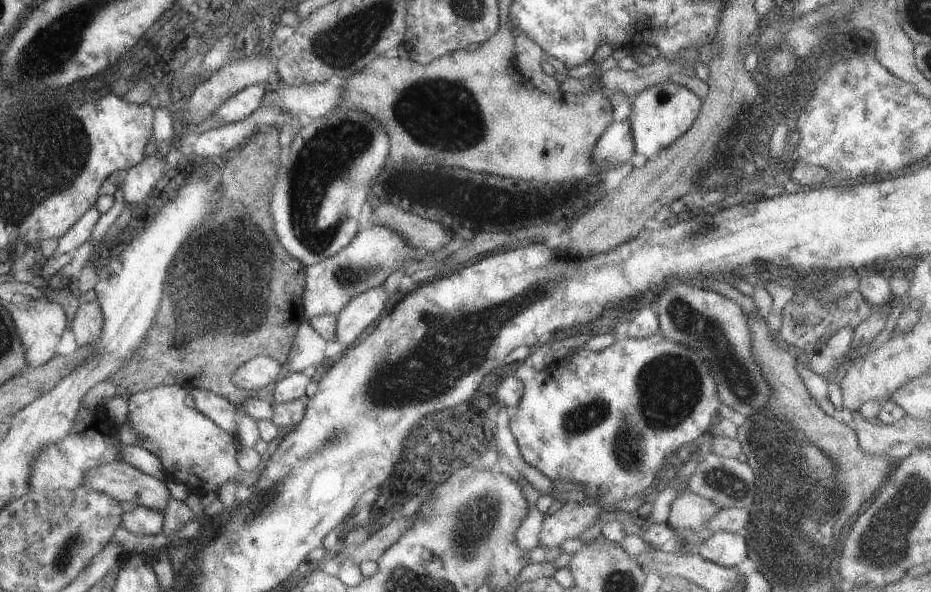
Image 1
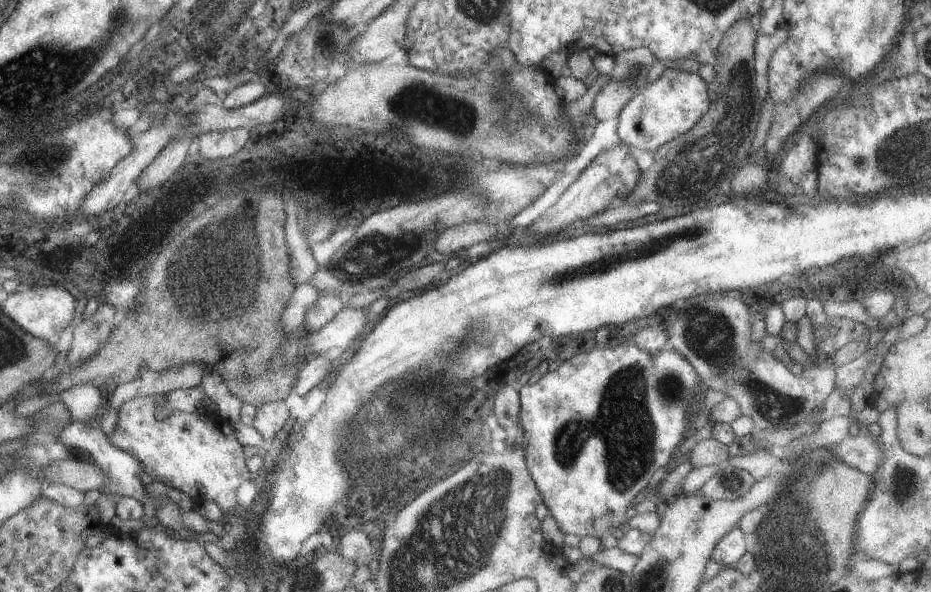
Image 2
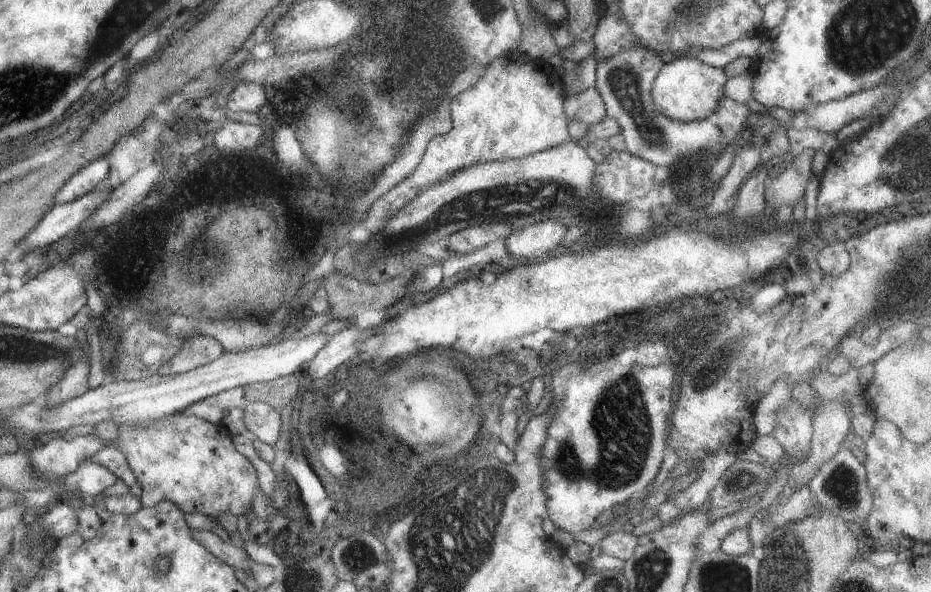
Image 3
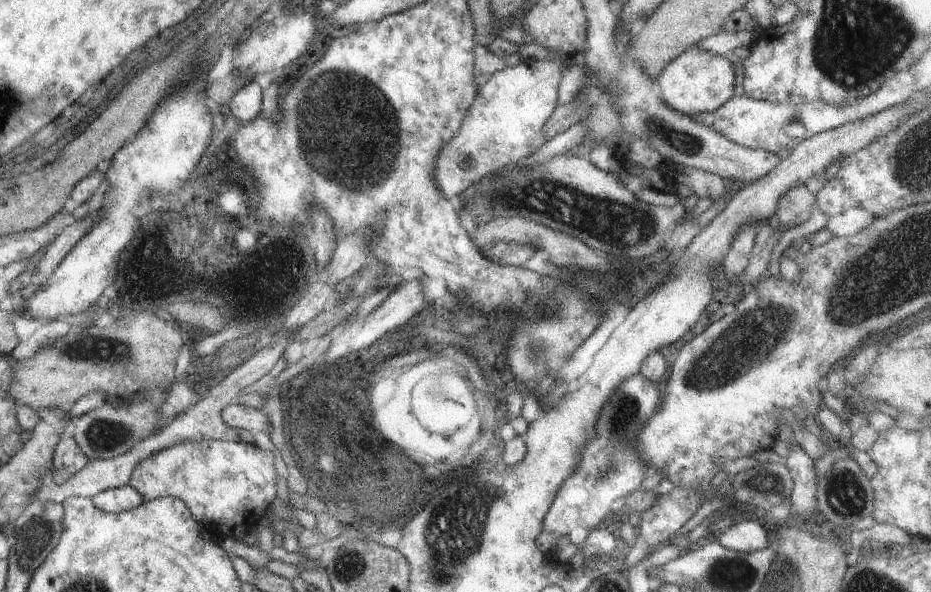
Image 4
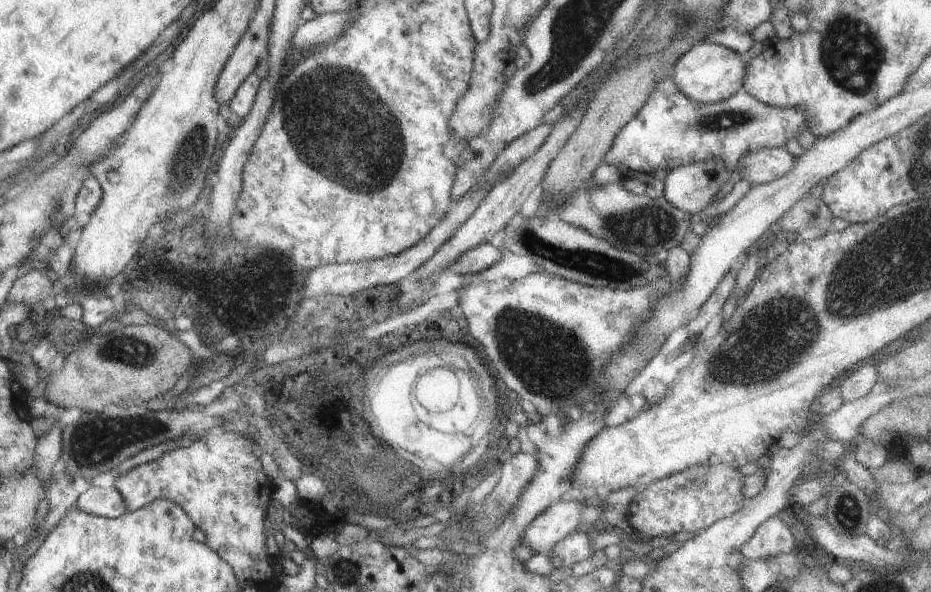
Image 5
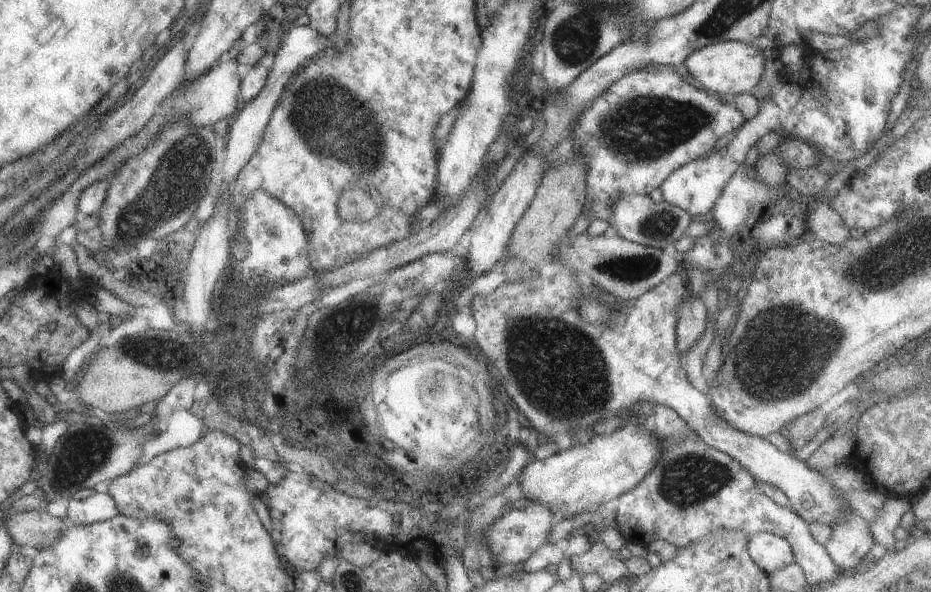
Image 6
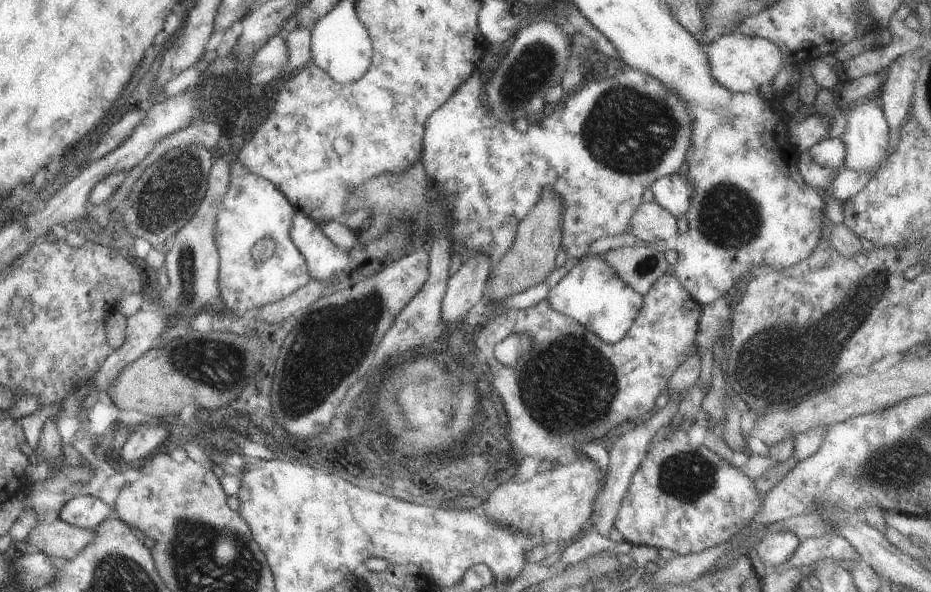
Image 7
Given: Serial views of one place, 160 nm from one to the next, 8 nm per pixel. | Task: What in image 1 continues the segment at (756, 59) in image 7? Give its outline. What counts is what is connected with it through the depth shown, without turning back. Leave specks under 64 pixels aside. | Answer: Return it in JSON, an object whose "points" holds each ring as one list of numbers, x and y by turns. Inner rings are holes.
{"points":[[673,78,650,85,635,94,628,116,634,152,647,159,654,157,691,126,701,105,702,99,683,85,673,82]]}

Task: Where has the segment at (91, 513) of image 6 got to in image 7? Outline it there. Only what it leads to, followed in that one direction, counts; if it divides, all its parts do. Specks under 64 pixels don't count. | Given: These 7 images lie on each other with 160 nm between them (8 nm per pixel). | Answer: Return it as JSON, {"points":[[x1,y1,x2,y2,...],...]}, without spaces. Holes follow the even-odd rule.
{"points":[[79,495,61,506,58,519,75,527,92,530,109,516,109,512,109,506,101,500]]}

